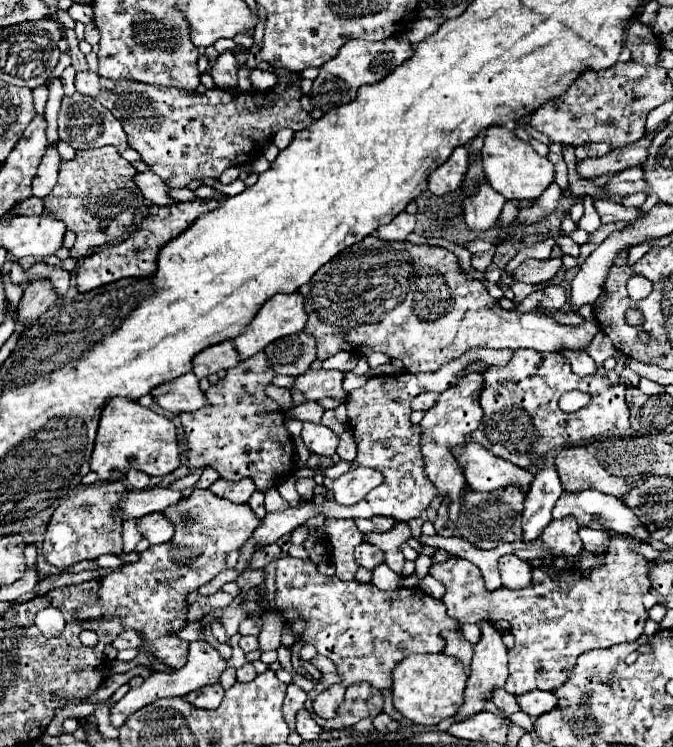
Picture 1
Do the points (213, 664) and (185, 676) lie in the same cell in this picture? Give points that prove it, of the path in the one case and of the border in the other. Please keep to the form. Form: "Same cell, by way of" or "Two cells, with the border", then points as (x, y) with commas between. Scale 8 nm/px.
Same cell, by way of (200, 675)

